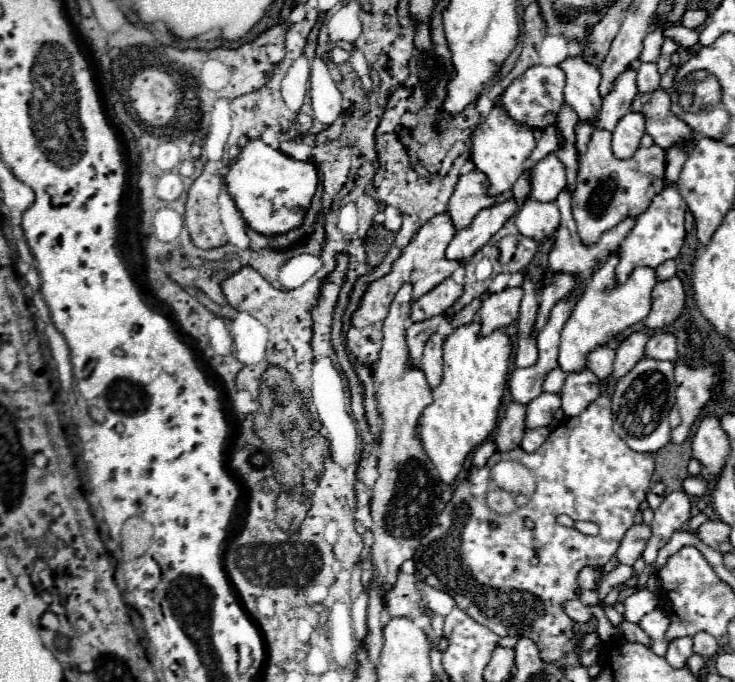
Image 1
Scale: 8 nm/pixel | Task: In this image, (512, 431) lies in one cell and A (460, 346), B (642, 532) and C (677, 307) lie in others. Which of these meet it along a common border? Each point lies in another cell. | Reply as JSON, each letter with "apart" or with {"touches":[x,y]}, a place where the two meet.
{"A":{"touches":[495,430]},"B":"apart","C":"apart"}

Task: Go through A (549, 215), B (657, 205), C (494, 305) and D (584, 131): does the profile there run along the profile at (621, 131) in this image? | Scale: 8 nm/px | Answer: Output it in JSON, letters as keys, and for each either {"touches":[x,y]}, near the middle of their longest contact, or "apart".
{"A":"apart","B":"apart","C":"apart","D":"apart"}

